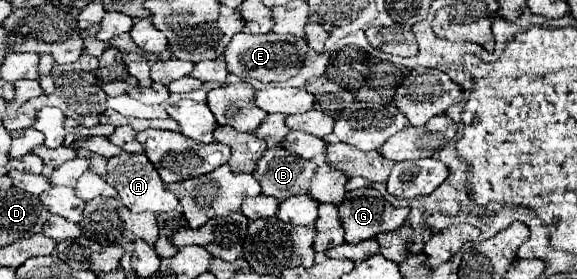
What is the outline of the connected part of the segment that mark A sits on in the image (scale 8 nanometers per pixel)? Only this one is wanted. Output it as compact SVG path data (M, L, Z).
M120 152L118 156L108 160L106 168L108 168L108 172L104 174L104 180L112 188L116 188L118 198L122 200L122 204L126 204L126 208L130 208L130 212L162 214L162 212L170 212L170 210L174 210L178 206L178 198L164 190L162 178L158 176L158 172L154 170L154 166L150 164L150 160L144 154Z

